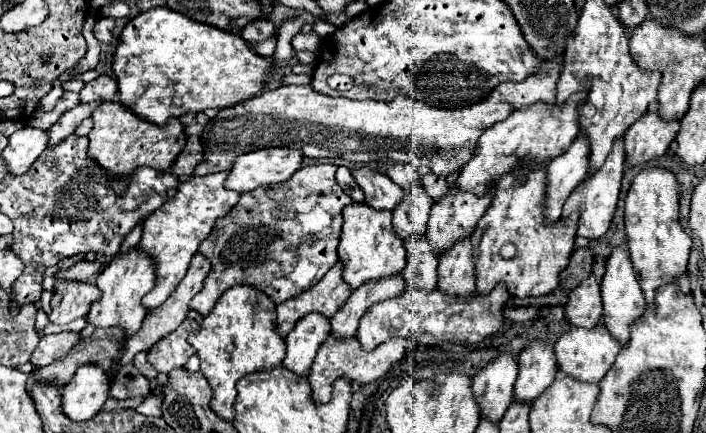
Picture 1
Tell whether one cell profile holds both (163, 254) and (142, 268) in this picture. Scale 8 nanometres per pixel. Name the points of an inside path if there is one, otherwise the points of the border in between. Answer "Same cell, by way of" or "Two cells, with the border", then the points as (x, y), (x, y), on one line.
Two cells, with the border (138, 247), (146, 251), (153, 258), (157, 272), (157, 282), (153, 290), (142, 298), (143, 307), (149, 309)

